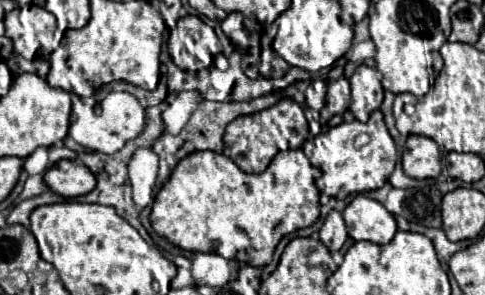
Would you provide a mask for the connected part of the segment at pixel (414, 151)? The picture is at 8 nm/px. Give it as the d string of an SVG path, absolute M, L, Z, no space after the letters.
M409 136L403 152L403 170L417 180L439 178L441 152L439 146L427 136Z

